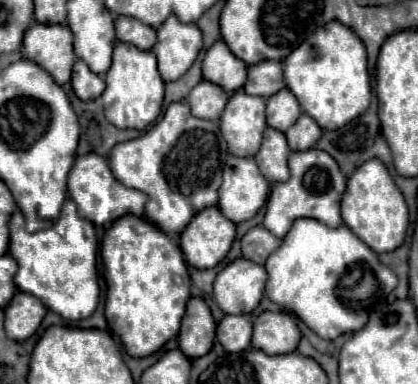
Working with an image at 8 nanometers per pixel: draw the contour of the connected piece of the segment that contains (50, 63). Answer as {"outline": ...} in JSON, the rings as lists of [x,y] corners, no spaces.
{"outline":[[[33,23],[23,37],[23,53],[29,61],[39,63],[59,85],[71,79],[75,53],[73,35],[67,25]]]}

